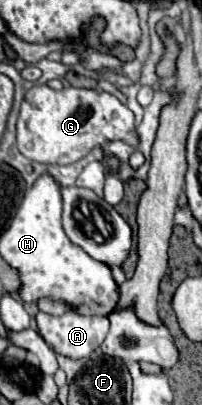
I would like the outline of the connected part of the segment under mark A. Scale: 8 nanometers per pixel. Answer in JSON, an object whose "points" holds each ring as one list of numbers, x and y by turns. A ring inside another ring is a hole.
{"points":[[69,310,61,316,37,312,37,330,41,338,61,356,79,360,89,358,105,340,109,332,107,316,81,316]]}

